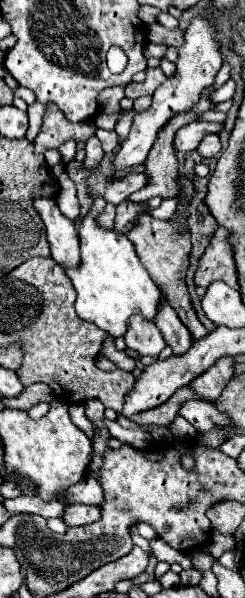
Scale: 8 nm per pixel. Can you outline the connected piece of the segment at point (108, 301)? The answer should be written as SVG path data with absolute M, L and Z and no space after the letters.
M95 198L91 214L79 222L81 266L65 272L77 290L77 314L87 322L97 324L107 334L119 338L127 332L129 318L133 314L143 314L149 322L155 320L161 304L161 292L137 258L133 242L115 230L97 226L95 218L105 204L105 198Z

